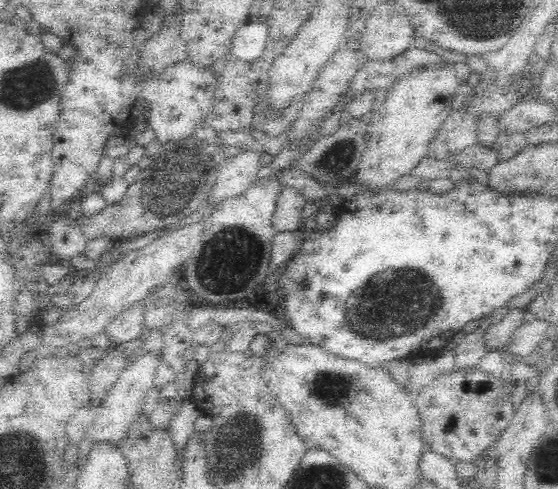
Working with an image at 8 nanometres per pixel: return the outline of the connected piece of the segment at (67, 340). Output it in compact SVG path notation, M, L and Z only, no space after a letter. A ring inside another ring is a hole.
M200 224L196 228L182 228L162 238L156 238L154 242L136 252L128 252L128 256L114 264L106 265L98 276L96 287L83 301L69 302L56 324L37 329L40 344L35 350L29 350L34 351L35 360L55 356L54 351L62 346L77 344L82 338L93 339L102 333L113 318L129 305L142 300L150 288L158 287L158 284L170 280L172 272L194 254L194 248L200 244L200 236Z

